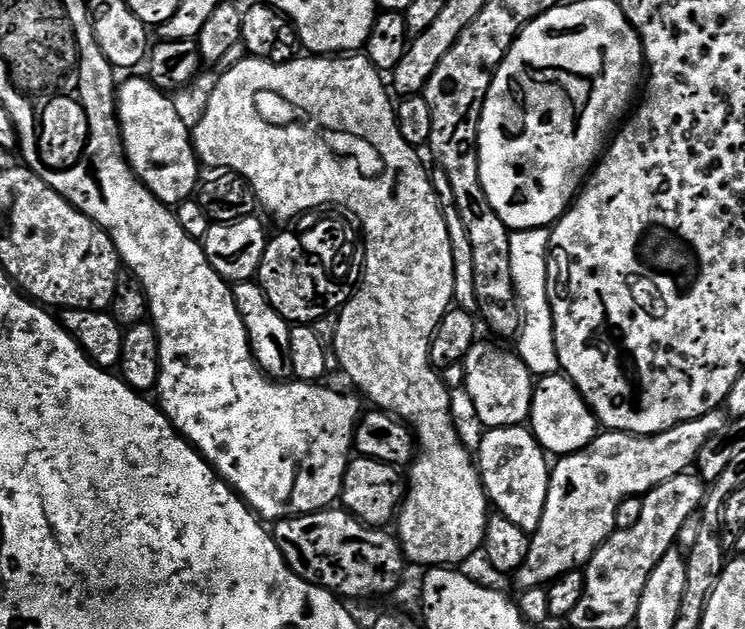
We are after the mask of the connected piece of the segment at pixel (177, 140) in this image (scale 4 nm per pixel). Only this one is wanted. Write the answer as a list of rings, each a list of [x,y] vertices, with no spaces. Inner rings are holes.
[[[143,75],[136,76],[119,85],[116,94],[116,114],[120,122],[120,141],[124,144],[124,157],[132,167],[137,180],[166,205],[175,206],[183,200],[193,199],[198,185],[201,183],[202,165],[196,158],[196,150],[192,147],[190,124],[180,117],[171,95],[165,94],[154,87]]]

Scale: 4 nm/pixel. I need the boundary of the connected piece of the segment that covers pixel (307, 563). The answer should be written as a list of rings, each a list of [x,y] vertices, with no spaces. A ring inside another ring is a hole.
[[[340,506],[277,520],[274,524],[276,545],[290,570],[294,570],[298,578],[349,601],[384,596],[399,586],[406,561],[399,539],[390,533],[383,528],[368,527]]]

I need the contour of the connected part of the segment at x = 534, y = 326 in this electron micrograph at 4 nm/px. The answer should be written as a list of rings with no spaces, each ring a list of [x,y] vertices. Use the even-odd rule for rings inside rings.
[[[548,228],[512,232],[510,238],[510,274],[516,287],[516,297],[520,299],[522,317],[520,331],[514,340],[514,352],[536,378],[560,372],[554,346],[554,314],[548,297],[548,254],[551,247],[552,233]]]

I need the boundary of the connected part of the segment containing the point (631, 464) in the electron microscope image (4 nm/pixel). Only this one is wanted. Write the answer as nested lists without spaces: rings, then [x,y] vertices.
[[[717,410],[710,414],[702,414],[702,418],[682,422],[657,436],[632,436],[629,432],[604,430],[584,449],[559,457],[550,468],[552,477],[550,490],[546,494],[546,506],[542,510],[542,522],[538,522],[538,530],[531,533],[526,562],[522,562],[522,566],[514,573],[517,589],[542,588],[551,585],[568,572],[583,569],[596,550],[617,531],[618,506],[622,506],[622,502],[632,496],[642,498],[654,486],[666,482],[666,478],[674,478],[689,471],[695,465],[702,446],[723,431],[728,421],[729,417],[723,411]]]

